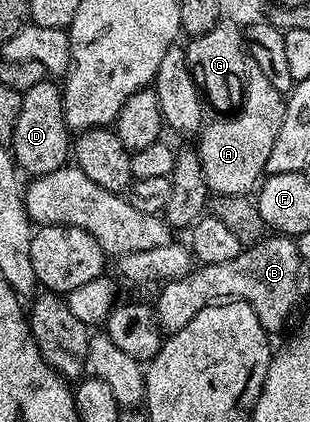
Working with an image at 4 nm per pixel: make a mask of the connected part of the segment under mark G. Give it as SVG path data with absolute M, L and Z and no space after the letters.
M228 16L221 17L210 32L192 38L187 43L188 67L200 87L207 105L216 112L235 112L244 104L244 79L248 76L250 59L246 53L241 23L231 22Z

